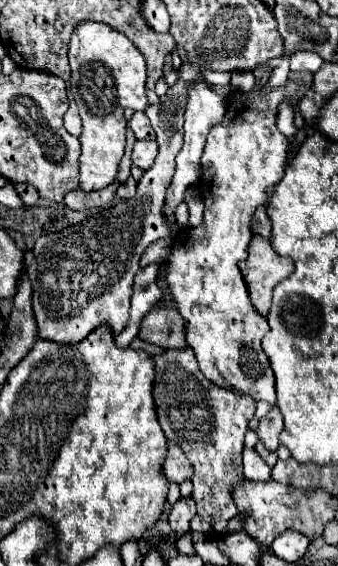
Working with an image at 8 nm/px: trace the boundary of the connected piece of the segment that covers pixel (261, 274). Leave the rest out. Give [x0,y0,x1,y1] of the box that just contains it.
[238,235,294,317]

